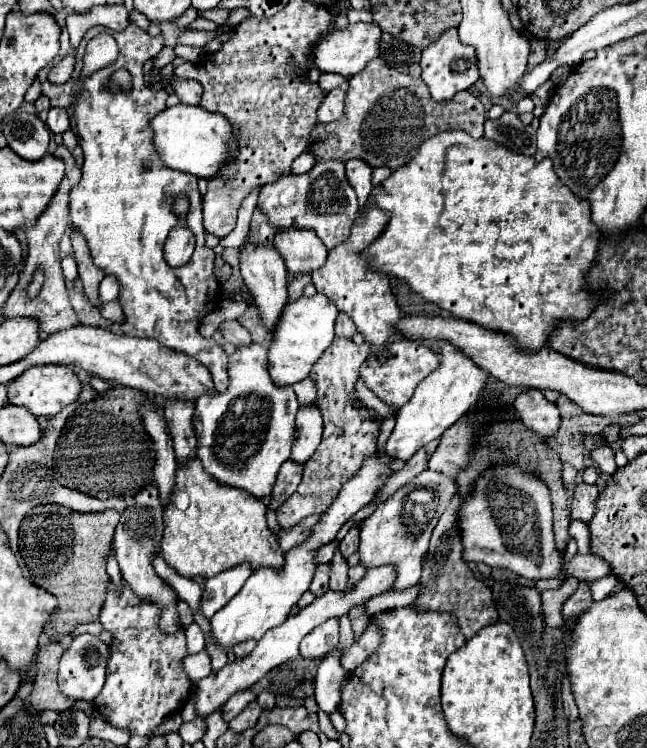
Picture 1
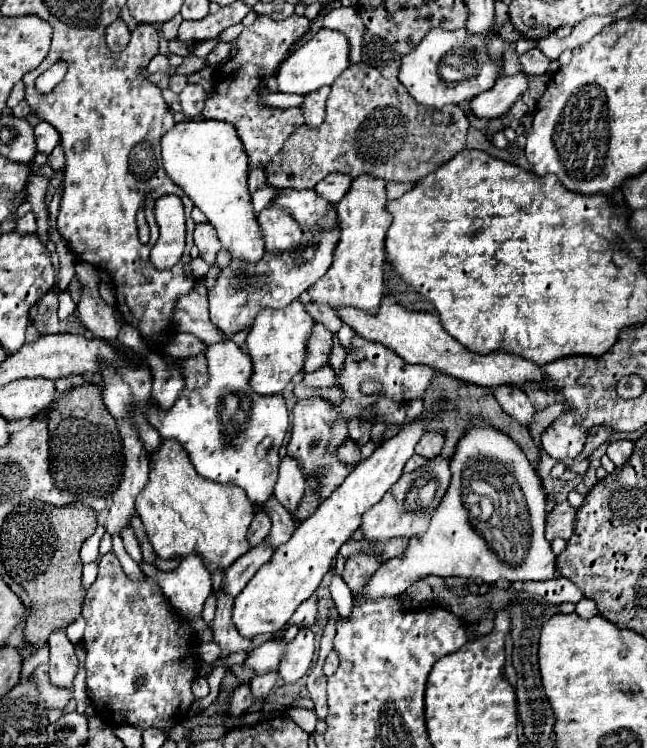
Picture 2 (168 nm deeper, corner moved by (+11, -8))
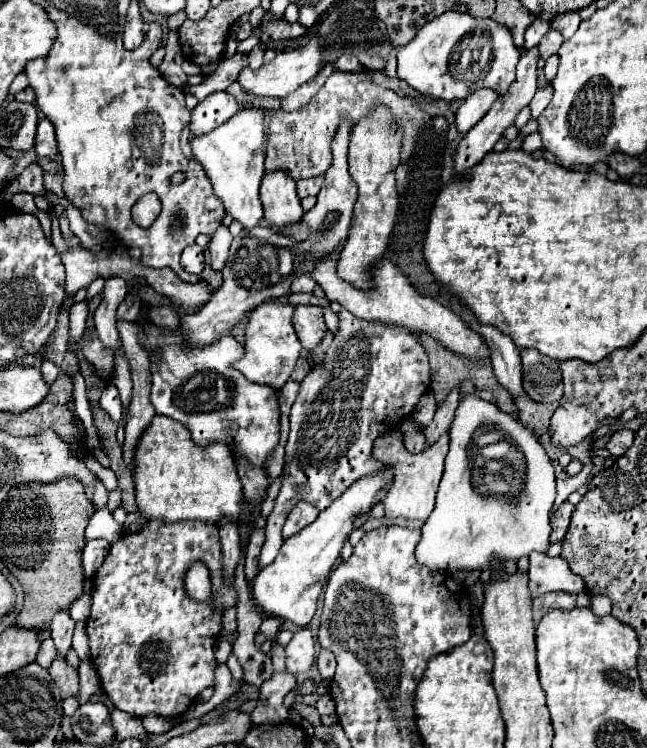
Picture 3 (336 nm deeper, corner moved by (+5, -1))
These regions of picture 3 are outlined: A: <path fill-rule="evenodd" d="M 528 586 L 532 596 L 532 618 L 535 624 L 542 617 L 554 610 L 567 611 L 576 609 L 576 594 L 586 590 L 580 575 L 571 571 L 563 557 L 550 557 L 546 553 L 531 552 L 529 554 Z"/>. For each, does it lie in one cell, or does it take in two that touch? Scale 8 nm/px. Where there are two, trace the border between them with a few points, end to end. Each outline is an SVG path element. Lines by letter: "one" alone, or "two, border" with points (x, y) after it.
A: two, border (575, 594), (558, 590), (541, 593), (532, 598)

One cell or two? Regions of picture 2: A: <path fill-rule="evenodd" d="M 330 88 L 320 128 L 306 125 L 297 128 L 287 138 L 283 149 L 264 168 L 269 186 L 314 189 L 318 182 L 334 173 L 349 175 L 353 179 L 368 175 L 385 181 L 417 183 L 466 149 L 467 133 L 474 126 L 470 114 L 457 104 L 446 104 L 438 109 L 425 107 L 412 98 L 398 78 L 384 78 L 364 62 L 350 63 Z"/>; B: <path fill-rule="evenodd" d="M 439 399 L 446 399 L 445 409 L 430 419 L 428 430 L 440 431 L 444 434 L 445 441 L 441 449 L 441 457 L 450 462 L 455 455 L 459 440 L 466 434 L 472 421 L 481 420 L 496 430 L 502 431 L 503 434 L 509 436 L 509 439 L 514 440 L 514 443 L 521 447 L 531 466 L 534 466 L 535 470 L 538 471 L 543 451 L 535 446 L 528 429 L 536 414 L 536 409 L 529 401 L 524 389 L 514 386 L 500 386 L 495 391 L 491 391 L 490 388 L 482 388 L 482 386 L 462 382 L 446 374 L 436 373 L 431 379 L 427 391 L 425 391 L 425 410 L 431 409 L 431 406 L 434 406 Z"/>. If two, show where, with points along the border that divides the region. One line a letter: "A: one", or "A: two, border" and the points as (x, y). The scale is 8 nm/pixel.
A: one
B: two, border (493, 391), (492, 395), (500, 407), (527, 427)

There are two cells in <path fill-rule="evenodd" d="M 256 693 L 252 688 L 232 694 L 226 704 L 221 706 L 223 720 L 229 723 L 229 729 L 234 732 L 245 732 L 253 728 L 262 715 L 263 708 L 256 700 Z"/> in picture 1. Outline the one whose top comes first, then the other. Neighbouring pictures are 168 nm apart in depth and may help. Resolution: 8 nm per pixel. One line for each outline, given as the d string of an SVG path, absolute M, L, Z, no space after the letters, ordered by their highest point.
M247 688L246 690L241 690L240 692L236 692L236 694L232 694L232 696L228 698L226 704L221 706L223 720L230 723L235 716L238 716L240 712L244 711L244 708L248 707L248 704L254 702L256 697L257 695L252 688Z
M256 701L248 704L243 712L240 712L238 716L230 721L229 729L234 730L234 732L245 732L249 728L253 728L258 722L259 716L262 715L262 711L263 708Z

